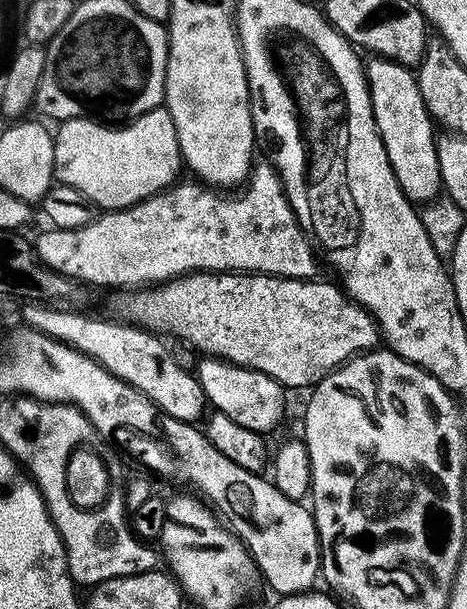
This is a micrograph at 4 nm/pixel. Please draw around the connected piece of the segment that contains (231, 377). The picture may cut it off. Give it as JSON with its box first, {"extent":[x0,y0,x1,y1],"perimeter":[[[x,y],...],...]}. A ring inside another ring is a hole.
{"extent":[194,356,286,435],"perimeter":[[[205,356],[194,366],[194,372],[204,392],[204,400],[215,412],[228,416],[242,427],[264,435],[284,417],[284,396],[286,390],[280,382],[262,371],[244,369],[241,365],[232,365],[219,357]]]}

